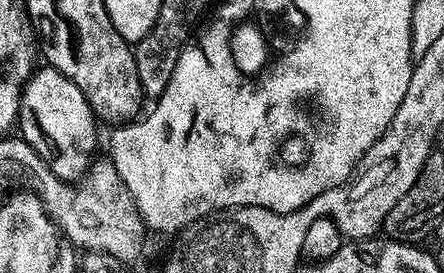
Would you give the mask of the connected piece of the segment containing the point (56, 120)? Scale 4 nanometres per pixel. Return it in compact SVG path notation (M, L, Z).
M44 64L33 69L20 91L18 134L34 148L34 152L54 172L65 180L76 180L88 168L96 148L98 119L86 96L62 72Z

